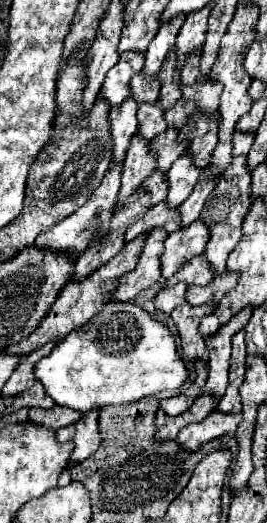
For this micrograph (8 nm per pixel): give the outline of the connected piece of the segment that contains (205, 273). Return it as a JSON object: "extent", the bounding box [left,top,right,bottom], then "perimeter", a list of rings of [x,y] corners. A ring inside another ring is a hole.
{"extent":[181,256,213,286],"perimeter":[[[197,256],[189,260],[189,264],[181,268],[181,272],[185,274],[185,282],[193,286],[207,286],[213,280],[213,270],[209,268],[205,256]]]}

